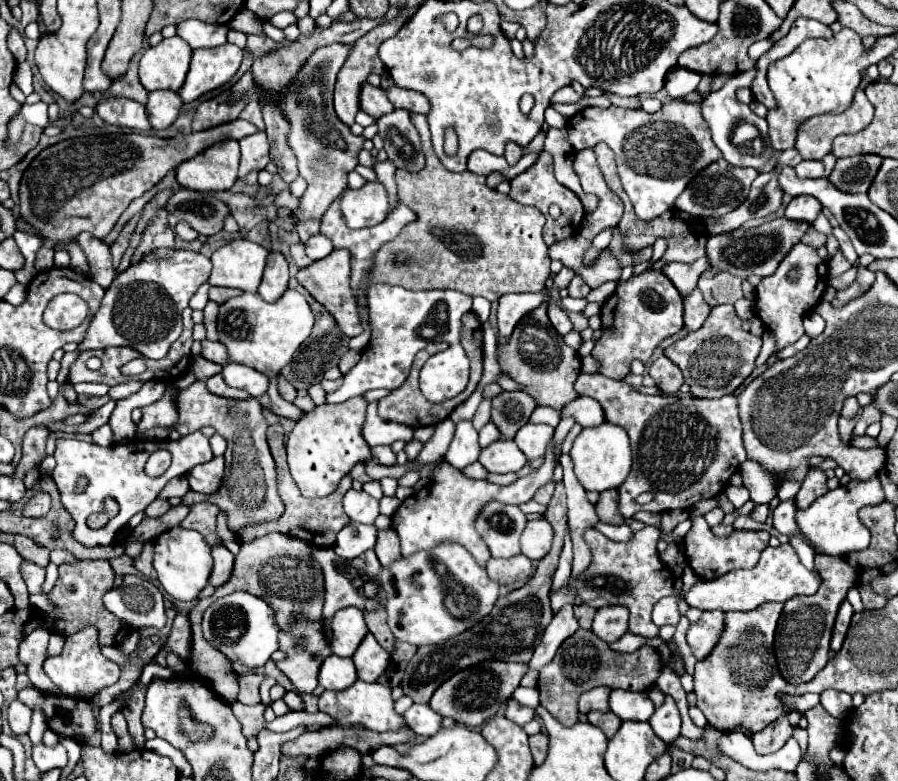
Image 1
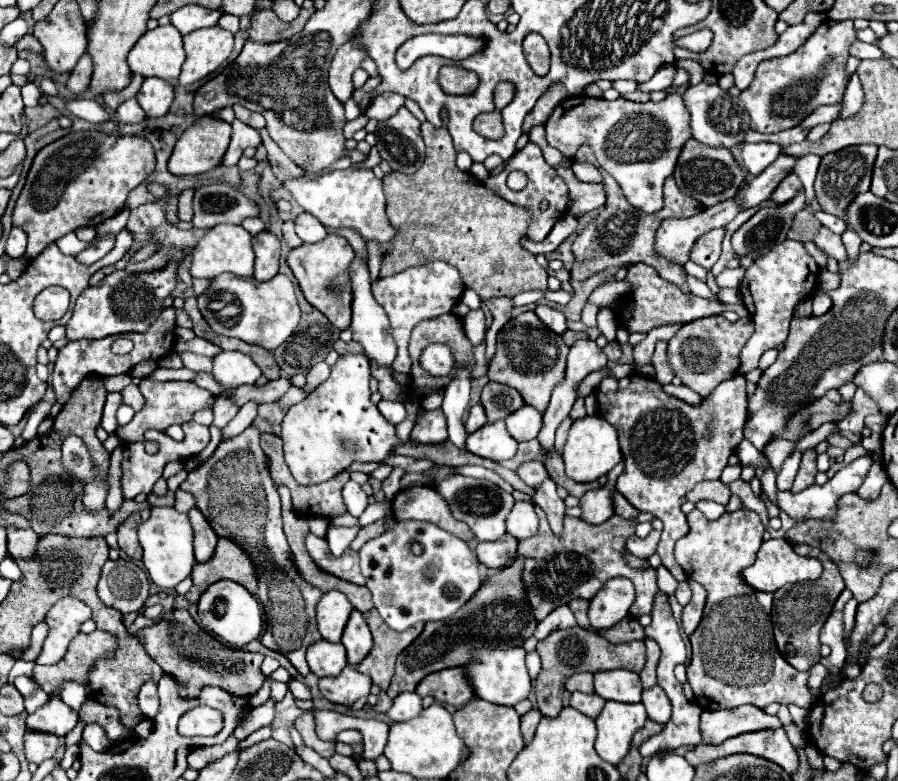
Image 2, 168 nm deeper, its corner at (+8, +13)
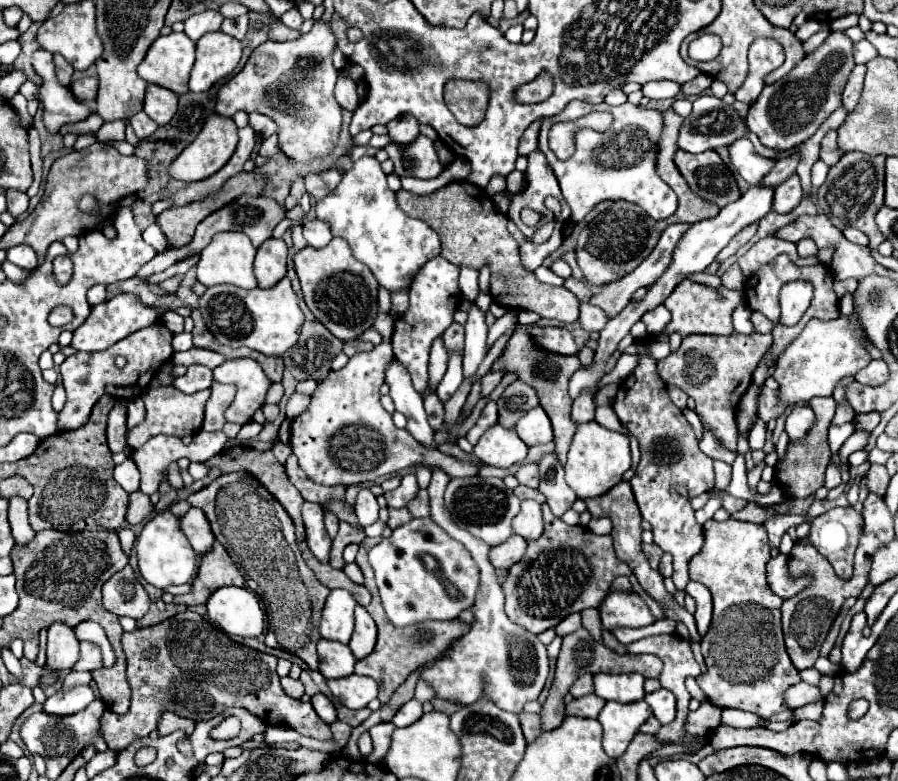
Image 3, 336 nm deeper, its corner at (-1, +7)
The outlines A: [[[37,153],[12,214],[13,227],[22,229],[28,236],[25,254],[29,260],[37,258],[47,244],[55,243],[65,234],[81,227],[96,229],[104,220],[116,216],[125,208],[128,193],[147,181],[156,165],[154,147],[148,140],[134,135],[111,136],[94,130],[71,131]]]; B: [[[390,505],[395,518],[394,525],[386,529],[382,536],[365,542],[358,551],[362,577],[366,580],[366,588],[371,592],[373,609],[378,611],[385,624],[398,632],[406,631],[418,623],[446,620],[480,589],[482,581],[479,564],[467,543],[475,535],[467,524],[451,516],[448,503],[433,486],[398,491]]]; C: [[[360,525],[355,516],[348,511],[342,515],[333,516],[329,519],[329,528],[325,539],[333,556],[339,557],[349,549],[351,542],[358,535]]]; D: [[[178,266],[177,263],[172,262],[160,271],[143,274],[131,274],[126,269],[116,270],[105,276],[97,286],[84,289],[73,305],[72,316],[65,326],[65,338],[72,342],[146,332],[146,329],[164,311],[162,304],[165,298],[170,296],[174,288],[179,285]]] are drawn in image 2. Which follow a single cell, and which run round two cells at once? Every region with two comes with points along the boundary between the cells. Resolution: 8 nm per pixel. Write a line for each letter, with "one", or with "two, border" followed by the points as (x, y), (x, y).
A: one
B: two, border (395, 520), (418, 519), (420, 521), (430, 521), (466, 541)
C: two, border (357, 525), (343, 526), (329, 527)
D: one

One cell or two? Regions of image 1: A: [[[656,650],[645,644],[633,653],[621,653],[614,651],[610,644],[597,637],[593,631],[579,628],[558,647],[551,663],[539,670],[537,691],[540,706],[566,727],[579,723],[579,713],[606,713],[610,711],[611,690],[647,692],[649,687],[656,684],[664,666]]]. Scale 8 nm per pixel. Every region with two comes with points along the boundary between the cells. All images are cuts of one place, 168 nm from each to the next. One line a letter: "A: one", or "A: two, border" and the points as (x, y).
A: two, border (611, 689), (606, 685), (599, 685), (586, 690), (578, 698), (577, 707), (579, 712)

